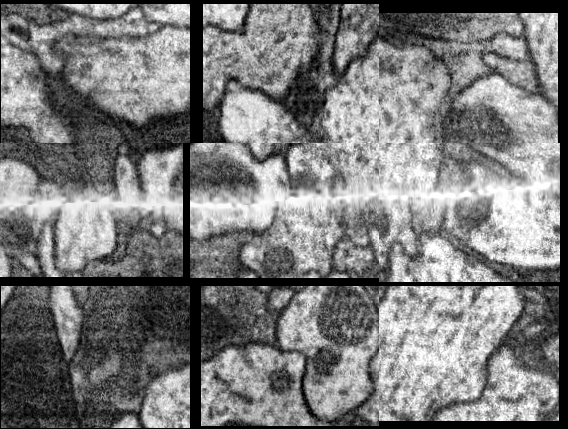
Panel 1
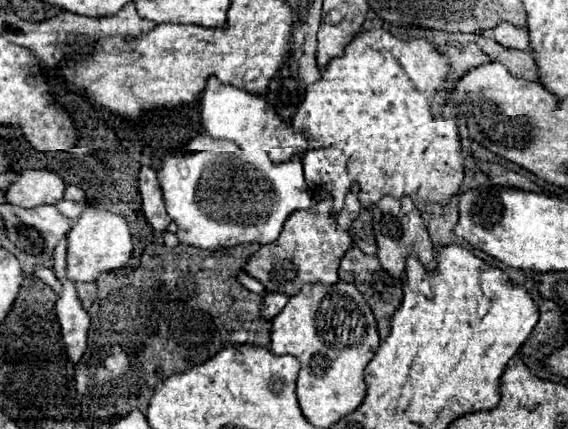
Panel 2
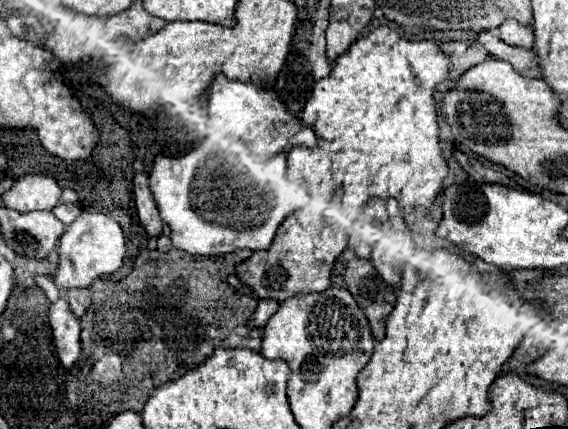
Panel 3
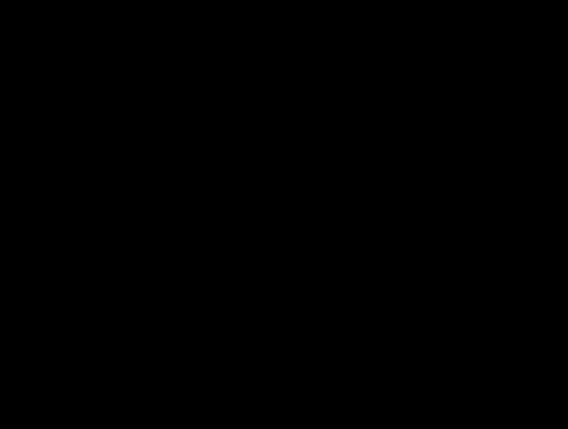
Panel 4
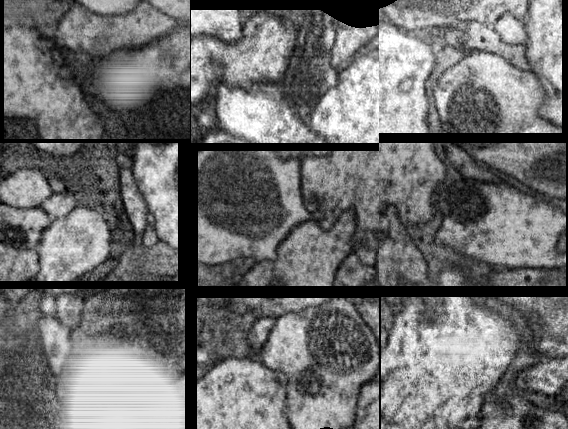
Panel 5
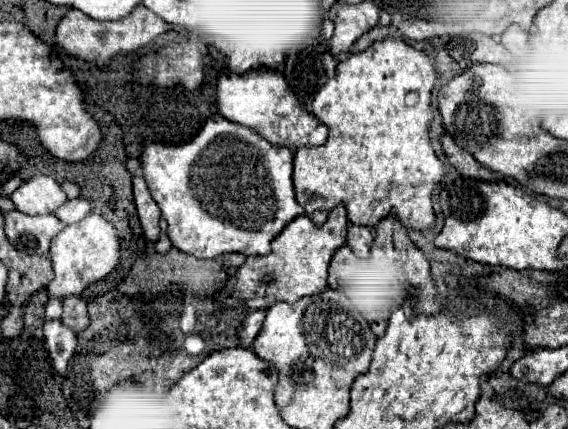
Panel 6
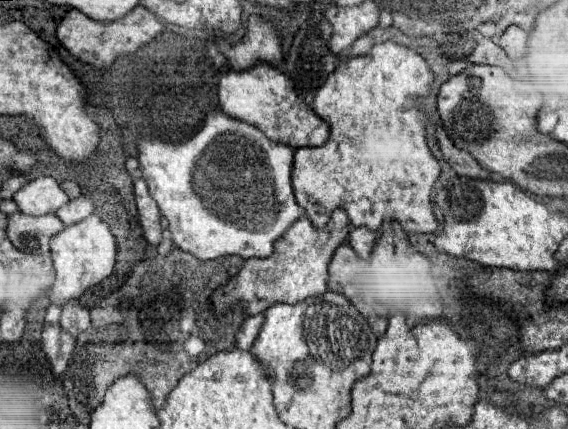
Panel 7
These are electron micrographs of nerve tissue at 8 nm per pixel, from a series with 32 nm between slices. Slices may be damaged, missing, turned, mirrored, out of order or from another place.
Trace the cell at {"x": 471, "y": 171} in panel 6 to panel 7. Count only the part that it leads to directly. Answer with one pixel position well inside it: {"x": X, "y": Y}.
{"x": 466, "y": 165}

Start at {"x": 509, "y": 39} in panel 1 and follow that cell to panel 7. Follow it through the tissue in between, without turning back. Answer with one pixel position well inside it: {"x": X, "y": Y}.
{"x": 515, "y": 41}

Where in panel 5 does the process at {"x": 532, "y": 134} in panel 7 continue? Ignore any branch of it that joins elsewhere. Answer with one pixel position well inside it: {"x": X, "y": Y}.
{"x": 495, "y": 109}

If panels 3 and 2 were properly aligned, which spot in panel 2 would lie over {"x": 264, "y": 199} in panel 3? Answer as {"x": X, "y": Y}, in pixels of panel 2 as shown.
{"x": 270, "y": 197}

